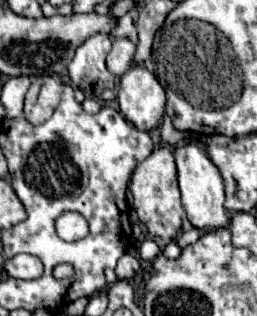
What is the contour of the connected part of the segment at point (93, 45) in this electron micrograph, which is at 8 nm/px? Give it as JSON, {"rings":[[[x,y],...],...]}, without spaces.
{"rings":[[[94,34],[84,40],[68,64],[68,76],[86,96],[100,98],[106,88],[116,86],[116,76],[106,68],[106,54],[110,52],[108,34]]]}

